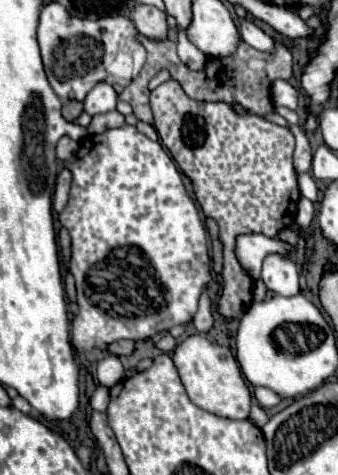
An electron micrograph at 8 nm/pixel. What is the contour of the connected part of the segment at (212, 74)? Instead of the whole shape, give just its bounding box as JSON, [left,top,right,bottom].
[120,35,292,123]

